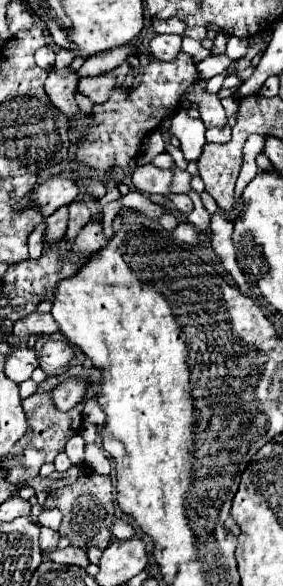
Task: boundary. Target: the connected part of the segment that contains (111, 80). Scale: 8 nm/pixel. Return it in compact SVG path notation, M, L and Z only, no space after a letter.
M125 63L125 65L121 65L121 69L117 69L117 73L105 73L105 77L95 77L93 81L89 81L89 79L79 81L77 91L83 93L93 103L105 103L111 97L113 89L123 85L127 73L129 73L129 65Z

